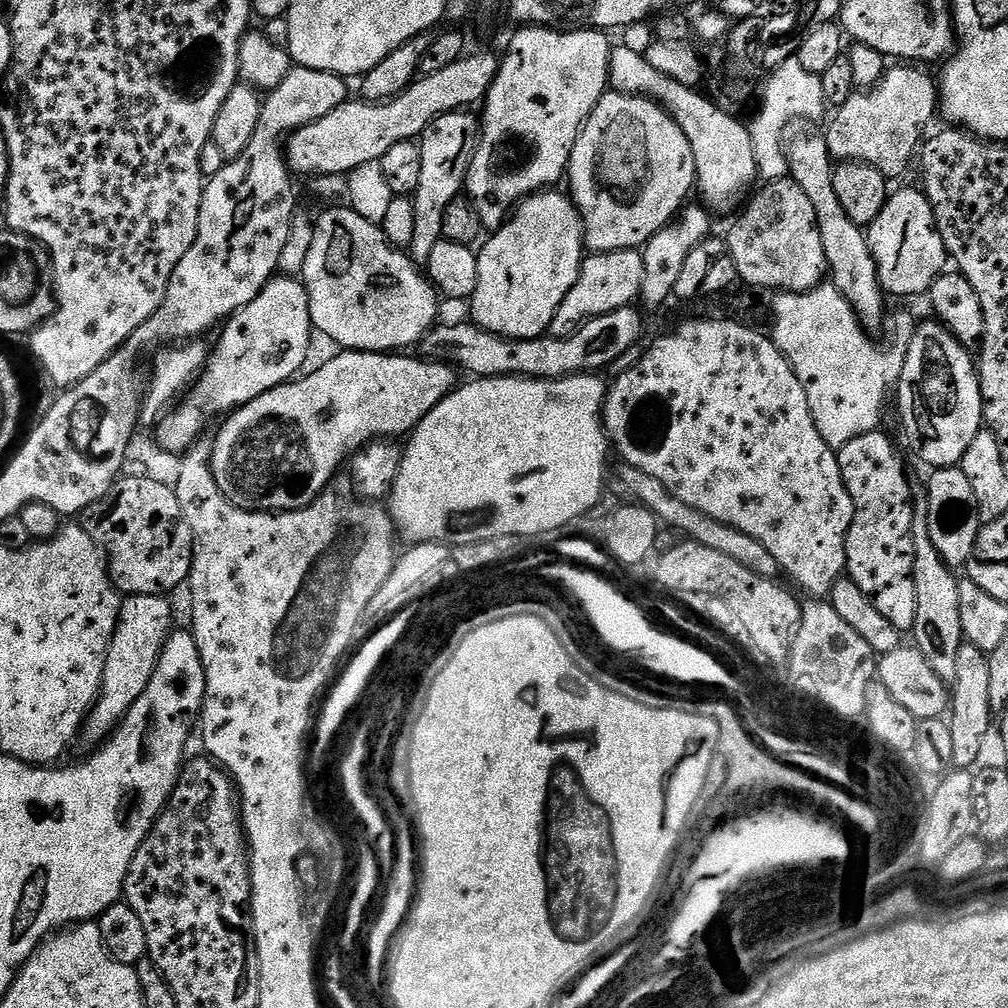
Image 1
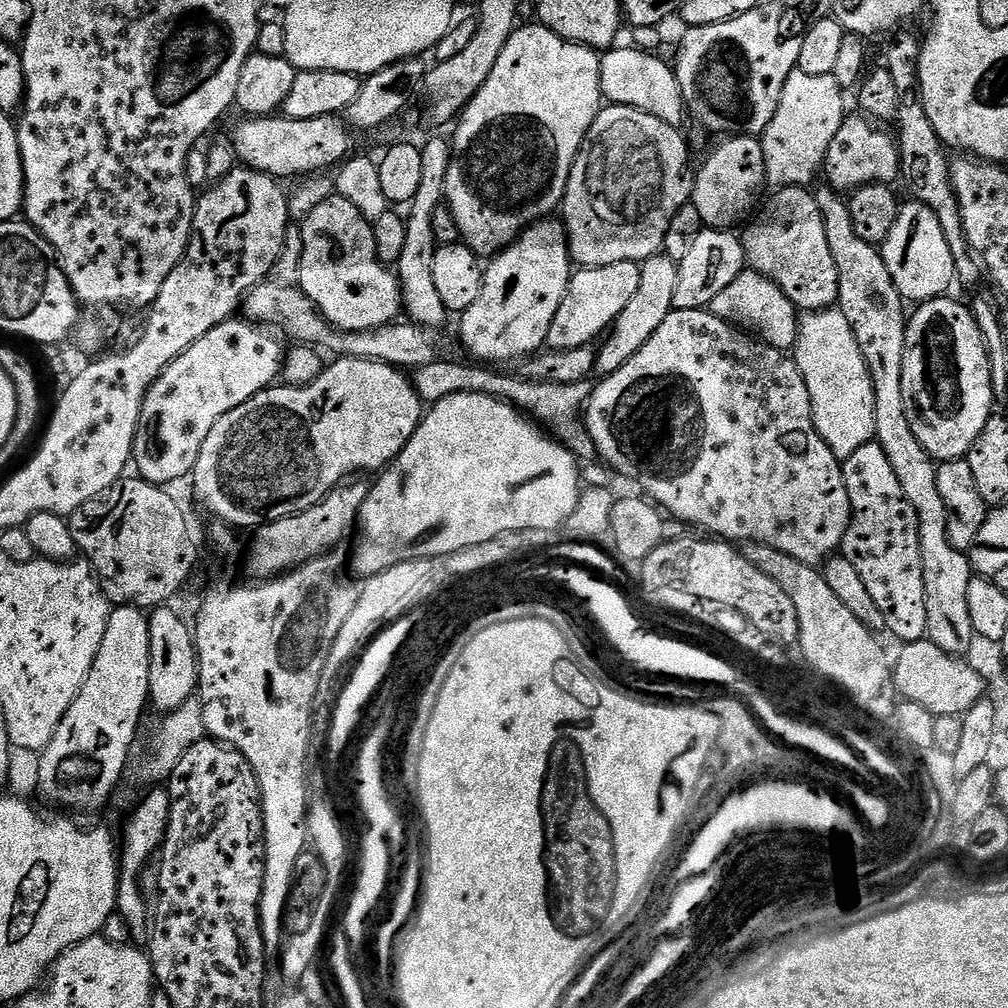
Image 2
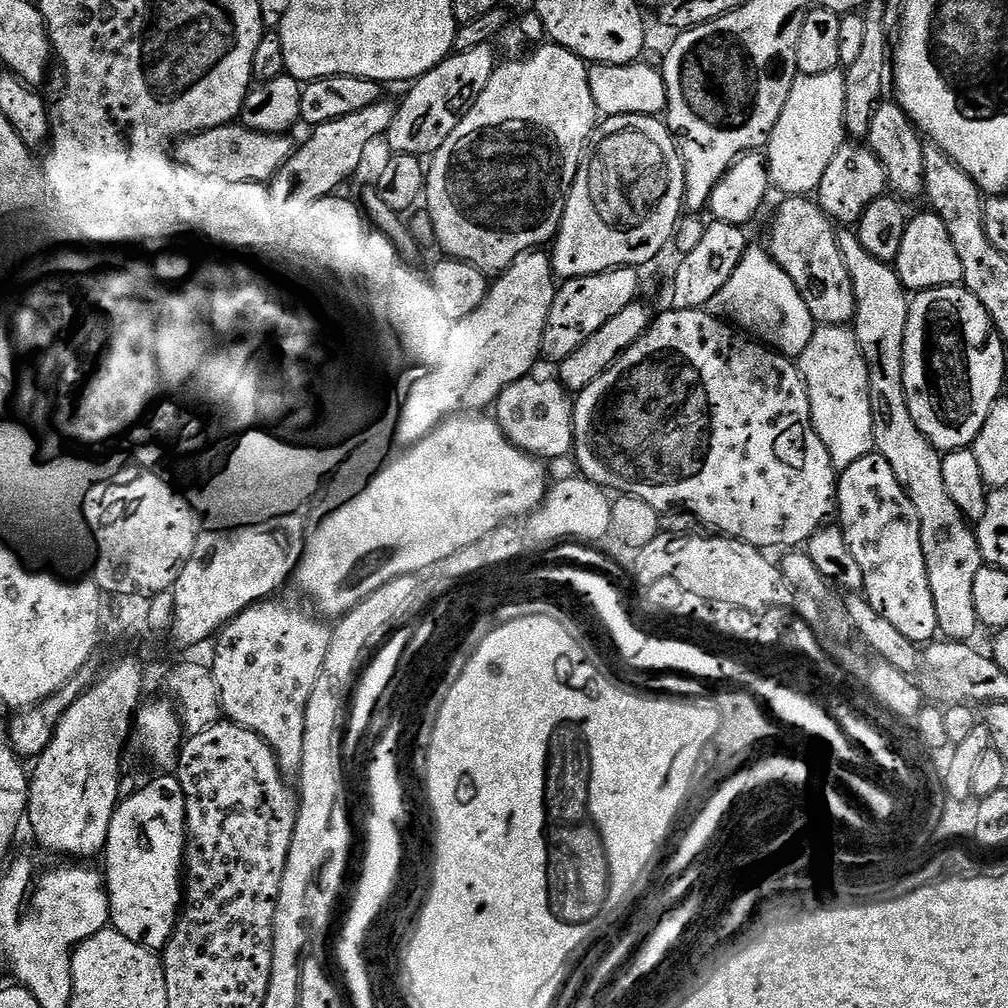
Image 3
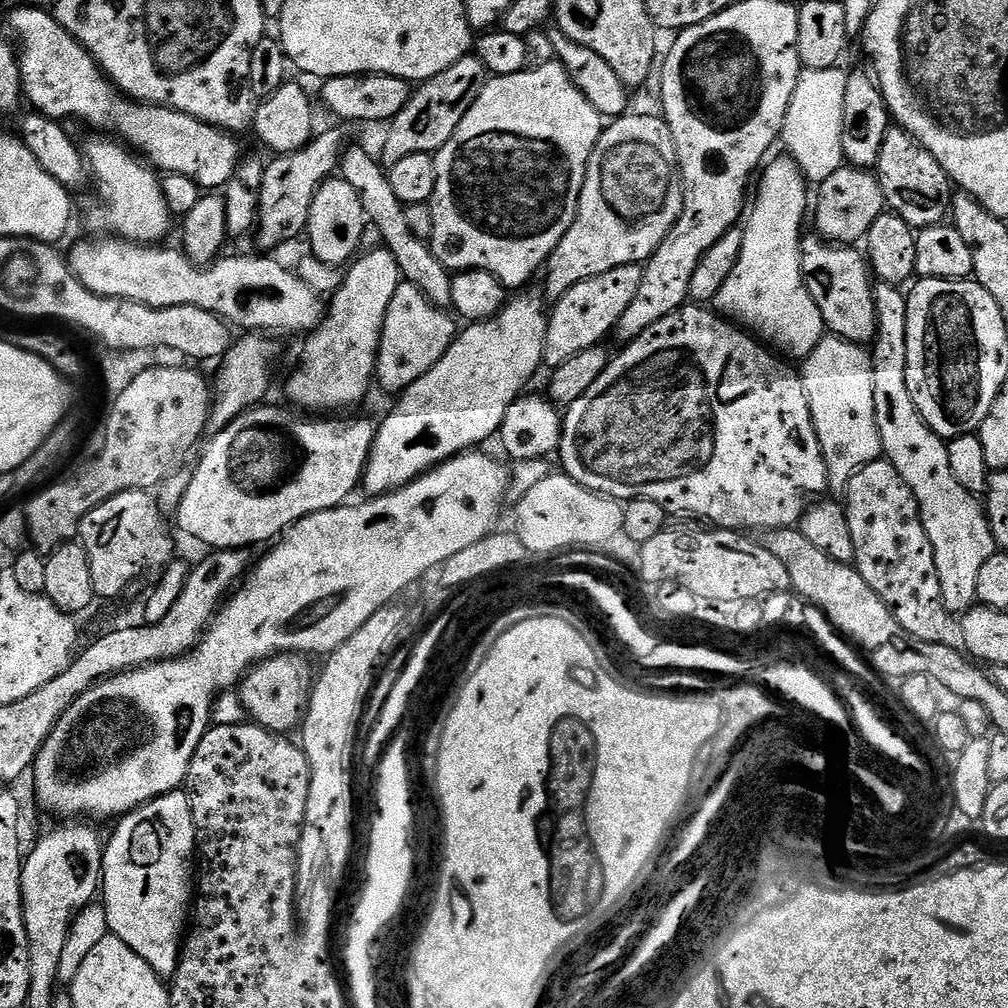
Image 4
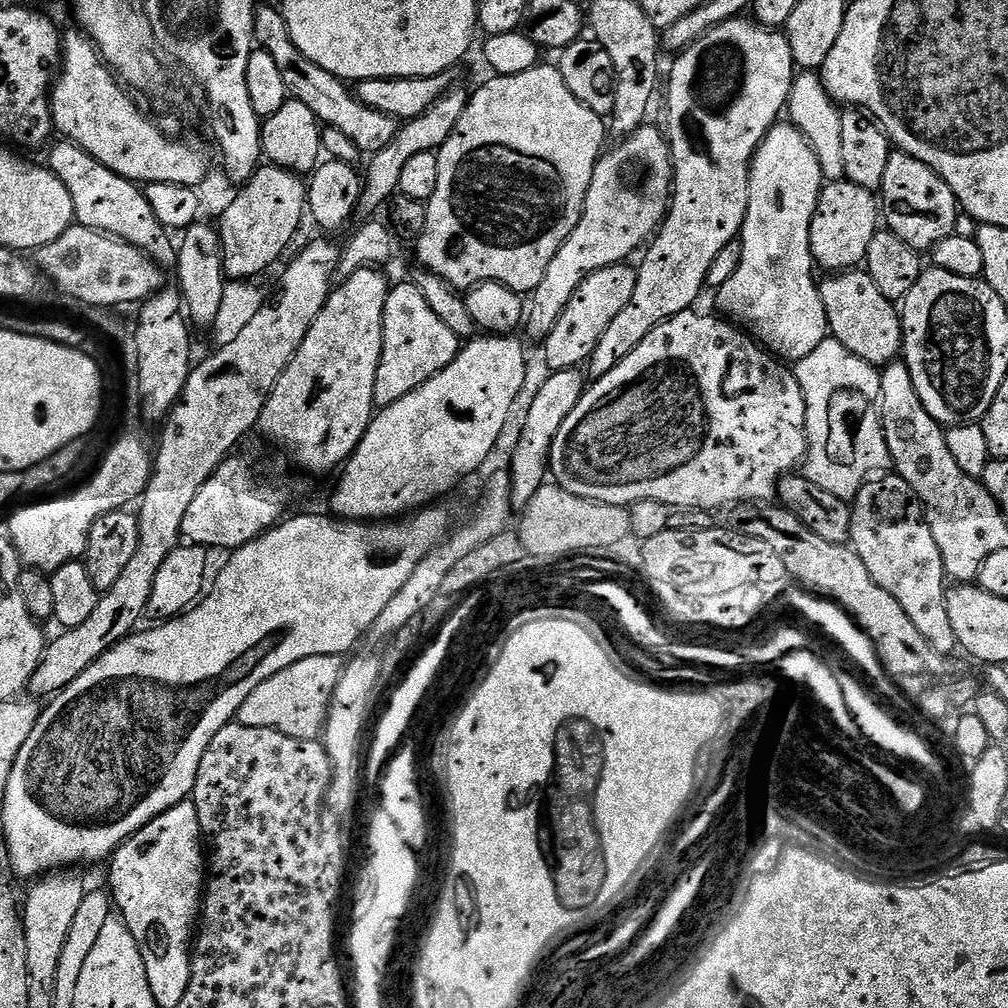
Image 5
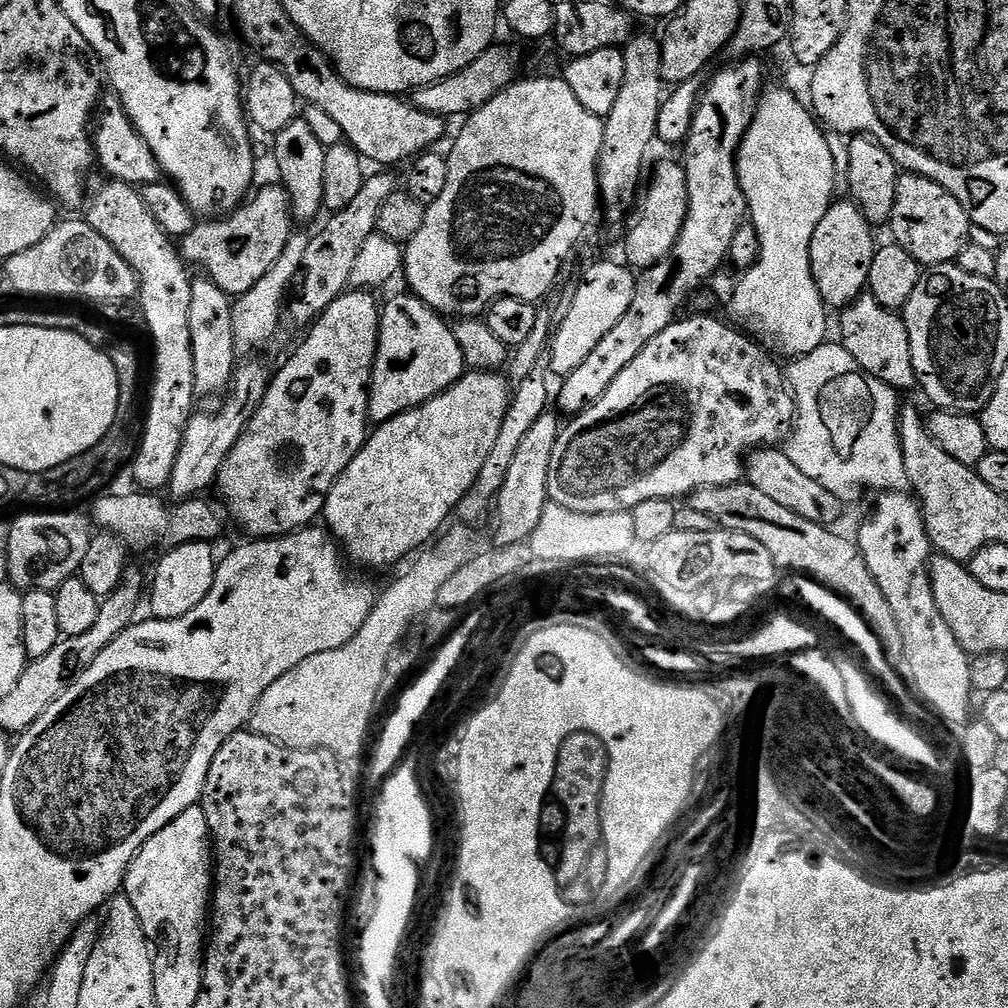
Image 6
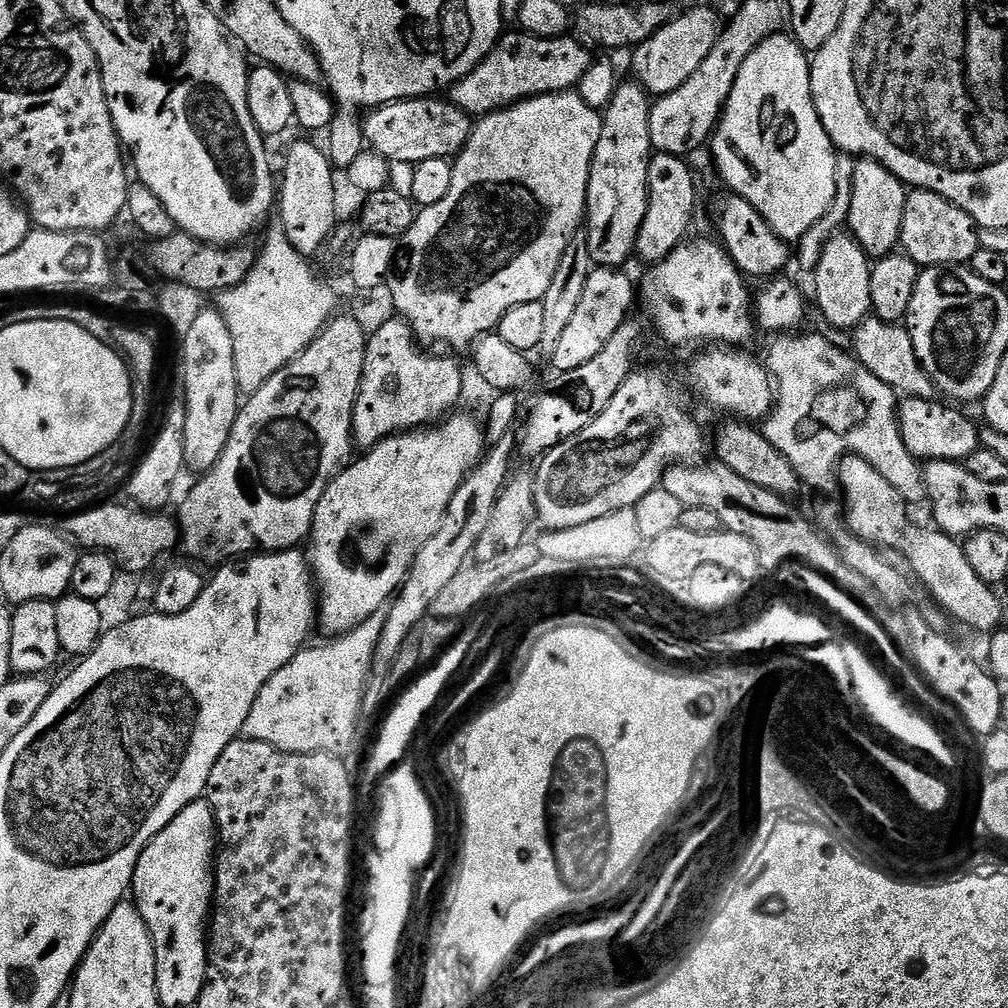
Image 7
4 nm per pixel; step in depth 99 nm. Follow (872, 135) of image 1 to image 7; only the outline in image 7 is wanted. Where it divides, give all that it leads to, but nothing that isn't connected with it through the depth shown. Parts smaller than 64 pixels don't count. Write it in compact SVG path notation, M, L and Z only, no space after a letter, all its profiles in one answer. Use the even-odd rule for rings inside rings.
M833 234L824 244L824 253L816 263L816 304L820 312L836 328L855 330L872 312L870 274L873 261L850 234Z

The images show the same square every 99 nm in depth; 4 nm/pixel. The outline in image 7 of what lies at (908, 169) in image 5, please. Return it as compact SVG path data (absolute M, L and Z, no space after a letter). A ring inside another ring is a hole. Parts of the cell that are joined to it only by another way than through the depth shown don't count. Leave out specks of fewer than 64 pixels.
M924 189L909 191L906 213L903 215L901 247L905 255L925 267L962 266L969 263L982 246L980 228L960 207L954 206L940 195Z

